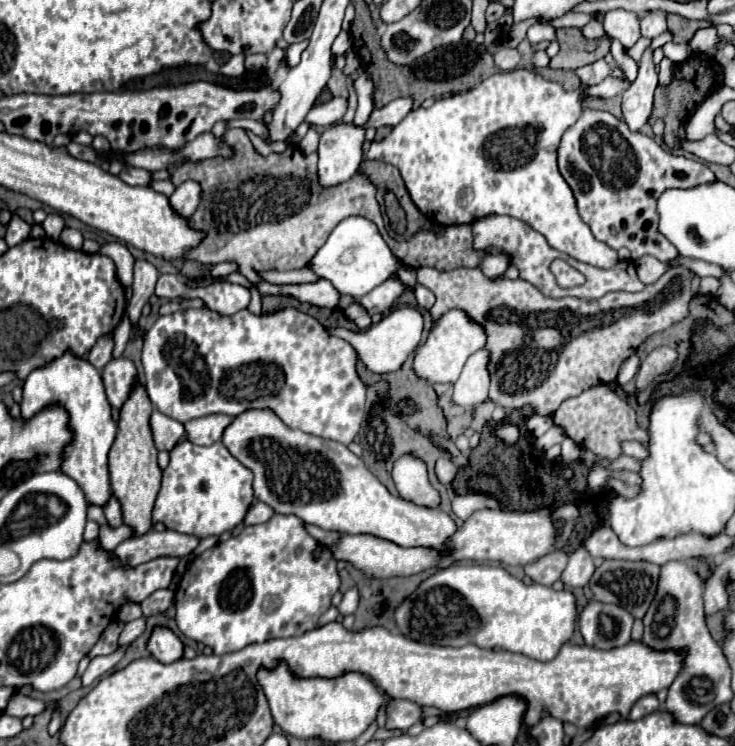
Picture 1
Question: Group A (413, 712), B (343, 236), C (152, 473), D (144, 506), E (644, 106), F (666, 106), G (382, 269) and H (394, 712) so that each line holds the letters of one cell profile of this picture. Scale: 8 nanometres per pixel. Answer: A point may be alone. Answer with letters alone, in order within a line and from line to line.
A H
B G
C D
E
F

